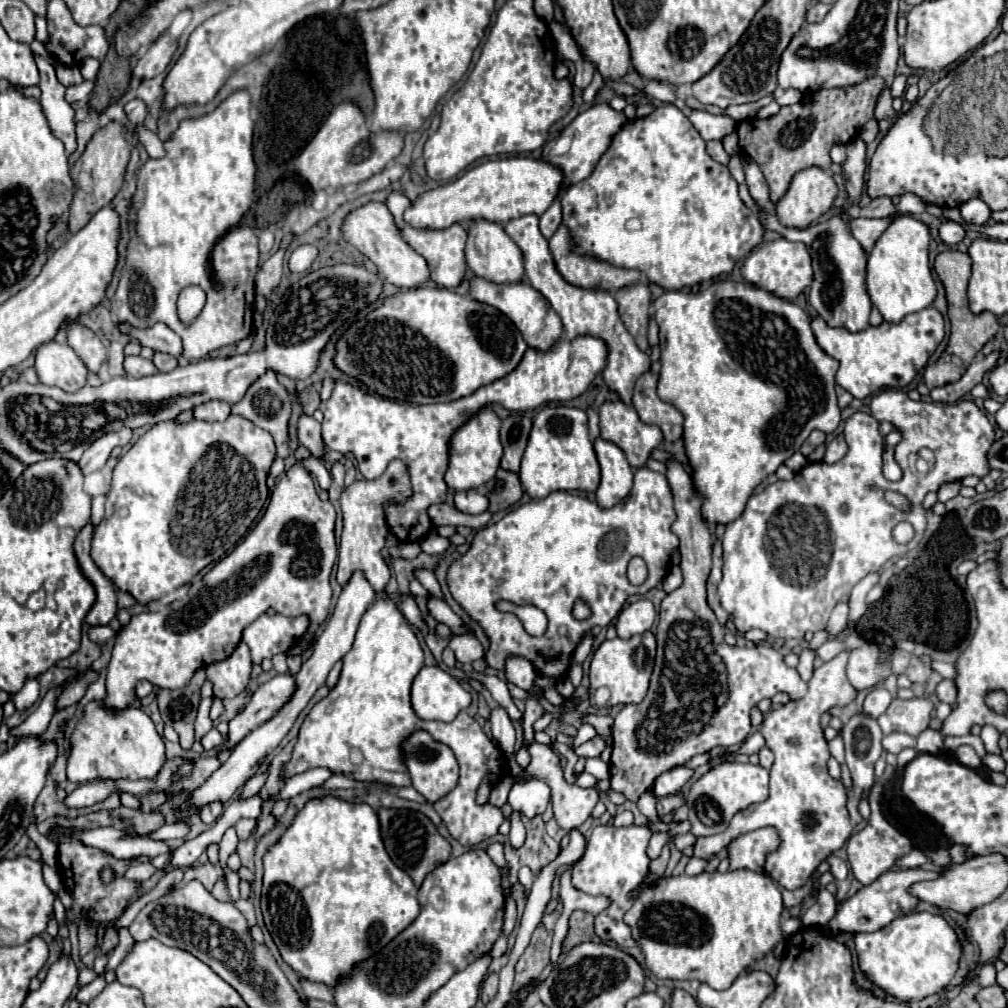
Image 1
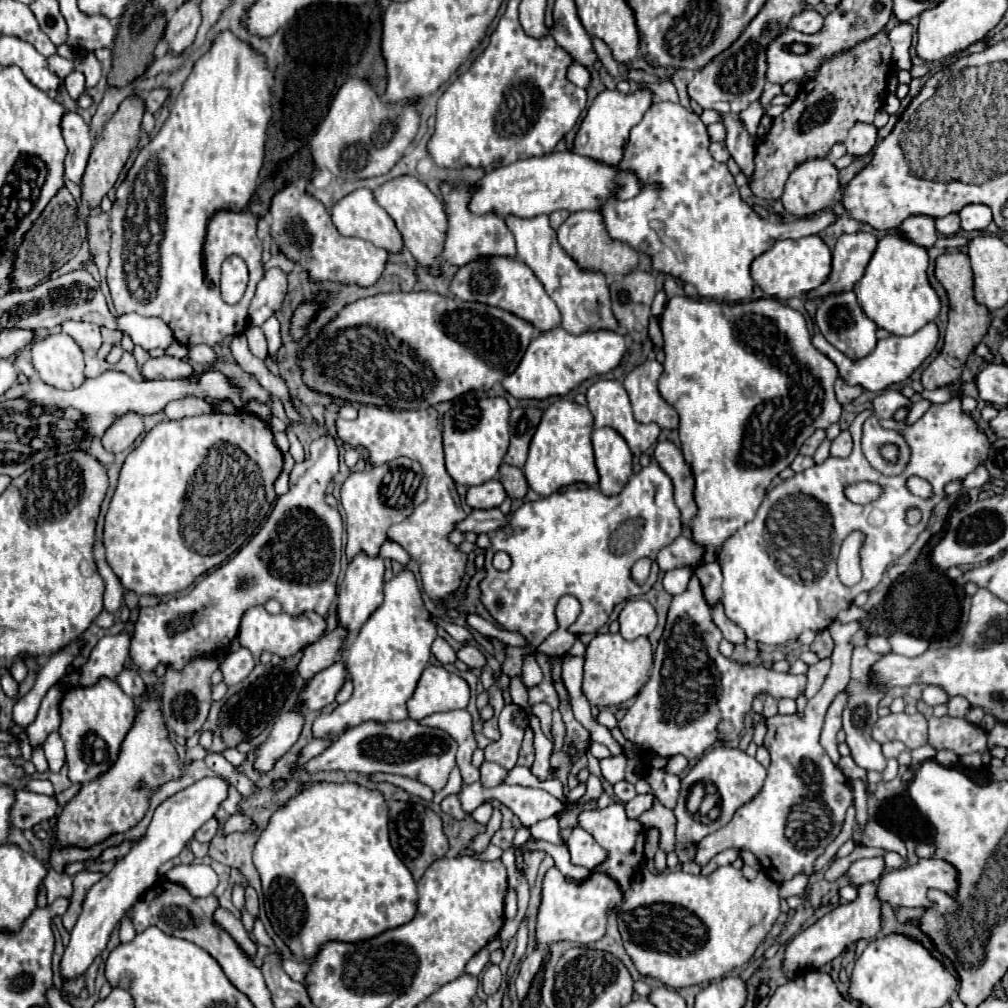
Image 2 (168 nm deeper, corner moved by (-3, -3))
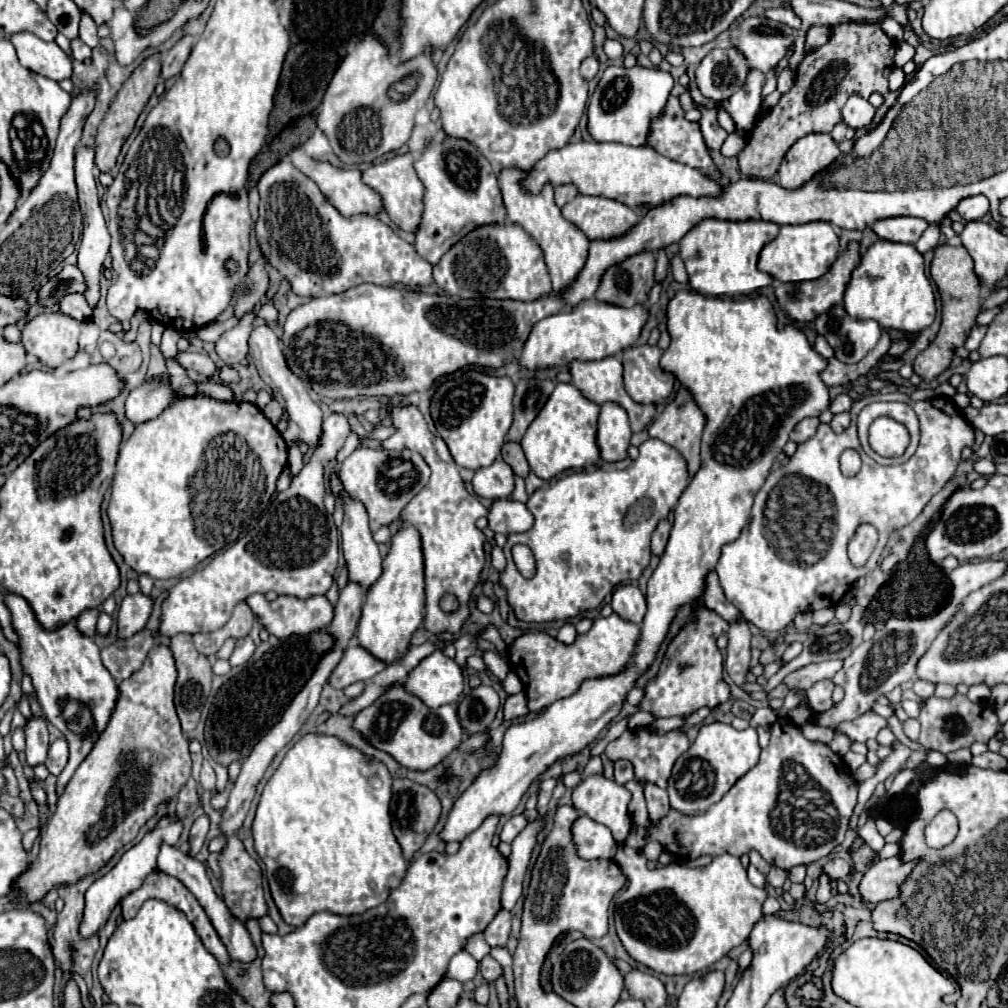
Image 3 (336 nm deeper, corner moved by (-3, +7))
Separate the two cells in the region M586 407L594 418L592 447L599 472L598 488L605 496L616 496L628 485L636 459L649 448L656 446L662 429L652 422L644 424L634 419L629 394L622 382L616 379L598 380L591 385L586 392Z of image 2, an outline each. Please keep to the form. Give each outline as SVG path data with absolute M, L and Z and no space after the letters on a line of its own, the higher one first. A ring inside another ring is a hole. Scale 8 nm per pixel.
M598 380L591 385L586 392L586 407L592 413L594 418L594 429L610 427L617 431L627 442L631 454L637 459L643 455L649 448L656 446L661 430L659 425L639 423L634 419L633 408L629 394L622 382L611 380Z
M604 427L593 430L592 447L601 493L608 497L621 494L629 483L636 461L627 442L617 431Z

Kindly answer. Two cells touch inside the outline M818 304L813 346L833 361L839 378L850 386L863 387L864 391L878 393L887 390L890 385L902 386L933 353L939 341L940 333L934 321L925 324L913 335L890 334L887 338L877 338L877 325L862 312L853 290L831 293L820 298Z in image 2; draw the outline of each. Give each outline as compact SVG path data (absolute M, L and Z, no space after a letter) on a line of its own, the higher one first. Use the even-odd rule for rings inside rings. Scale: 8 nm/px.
M853 290L831 293L820 298L818 304L814 318L816 331L822 333L830 345L834 345L834 348L839 349L845 353L846 357L854 360L860 360L861 357L872 353L878 341L876 337L876 329L878 328L876 323L869 320L865 312L862 312Z
M931 321L925 324L919 331L913 335L902 336L890 334L887 338L878 338L877 344L872 353L866 357L861 357L860 360L850 359L845 353L830 345L829 341L825 340L822 333L815 331L812 336L813 346L823 355L829 357L833 364L837 367L839 378L850 386L859 385L864 391L882 392L887 390L890 385L899 384L902 386L905 381L908 381L915 370L933 353L939 341L939 329L936 323Z

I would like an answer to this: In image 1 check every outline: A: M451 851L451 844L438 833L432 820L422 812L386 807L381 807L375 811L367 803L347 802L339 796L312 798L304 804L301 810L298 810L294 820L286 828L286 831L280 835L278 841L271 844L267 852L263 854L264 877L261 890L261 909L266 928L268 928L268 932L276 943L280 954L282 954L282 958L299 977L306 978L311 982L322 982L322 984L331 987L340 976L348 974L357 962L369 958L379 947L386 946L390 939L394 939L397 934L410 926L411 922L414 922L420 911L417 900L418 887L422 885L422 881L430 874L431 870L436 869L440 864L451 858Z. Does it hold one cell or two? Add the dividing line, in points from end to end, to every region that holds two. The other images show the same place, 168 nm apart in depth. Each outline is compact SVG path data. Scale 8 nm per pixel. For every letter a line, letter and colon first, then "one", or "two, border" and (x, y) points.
A: two, border (377, 811), (381, 840), (389, 857), (407, 873), (417, 888)

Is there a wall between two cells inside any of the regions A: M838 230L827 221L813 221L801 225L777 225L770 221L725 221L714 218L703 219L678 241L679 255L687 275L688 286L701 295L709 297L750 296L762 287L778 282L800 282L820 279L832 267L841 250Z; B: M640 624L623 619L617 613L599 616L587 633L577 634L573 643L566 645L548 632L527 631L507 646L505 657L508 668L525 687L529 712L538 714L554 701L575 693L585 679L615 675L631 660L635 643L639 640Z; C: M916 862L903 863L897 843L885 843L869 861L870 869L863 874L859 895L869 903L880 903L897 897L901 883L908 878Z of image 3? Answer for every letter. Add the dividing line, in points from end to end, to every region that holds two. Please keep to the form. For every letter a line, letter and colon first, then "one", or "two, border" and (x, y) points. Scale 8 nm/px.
A: two, border (780, 226), (776, 235), (760, 250), (757, 261), (757, 267), (770, 274), (775, 280)
B: one
C: two, border (899, 856), (880, 859), (870, 868)

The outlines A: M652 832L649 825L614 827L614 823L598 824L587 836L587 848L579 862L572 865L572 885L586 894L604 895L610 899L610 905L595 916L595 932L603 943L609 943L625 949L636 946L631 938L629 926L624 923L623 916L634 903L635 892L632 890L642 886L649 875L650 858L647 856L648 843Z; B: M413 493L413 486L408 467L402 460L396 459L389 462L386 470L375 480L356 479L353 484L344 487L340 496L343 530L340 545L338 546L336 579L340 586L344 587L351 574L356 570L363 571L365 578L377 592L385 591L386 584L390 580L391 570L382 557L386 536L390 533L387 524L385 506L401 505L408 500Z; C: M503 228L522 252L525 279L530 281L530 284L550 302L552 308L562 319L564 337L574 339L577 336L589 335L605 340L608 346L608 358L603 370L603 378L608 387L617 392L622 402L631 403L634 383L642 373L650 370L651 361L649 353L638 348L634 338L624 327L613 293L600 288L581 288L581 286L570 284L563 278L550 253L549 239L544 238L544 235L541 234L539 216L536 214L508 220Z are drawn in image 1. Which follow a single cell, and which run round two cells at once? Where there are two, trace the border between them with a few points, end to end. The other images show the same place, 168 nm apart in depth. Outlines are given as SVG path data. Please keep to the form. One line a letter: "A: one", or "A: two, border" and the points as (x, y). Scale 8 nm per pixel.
A: one
B: one
C: one

